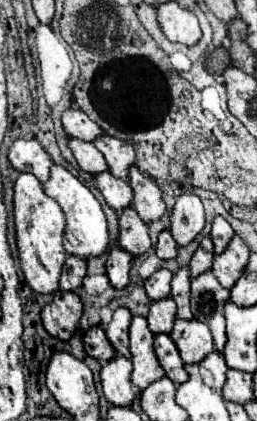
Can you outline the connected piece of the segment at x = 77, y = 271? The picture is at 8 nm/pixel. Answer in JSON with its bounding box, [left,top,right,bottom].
[60,256,86,290]

